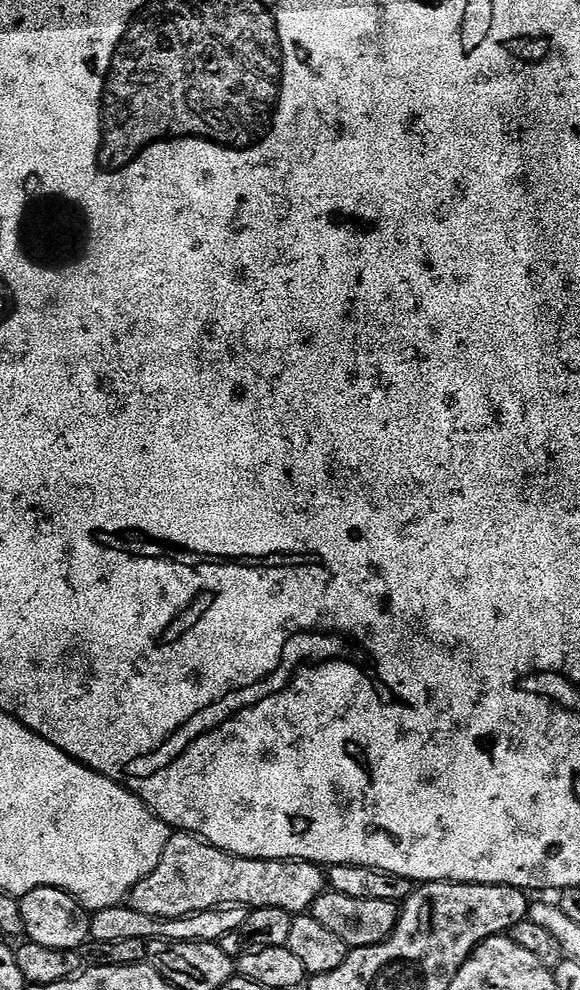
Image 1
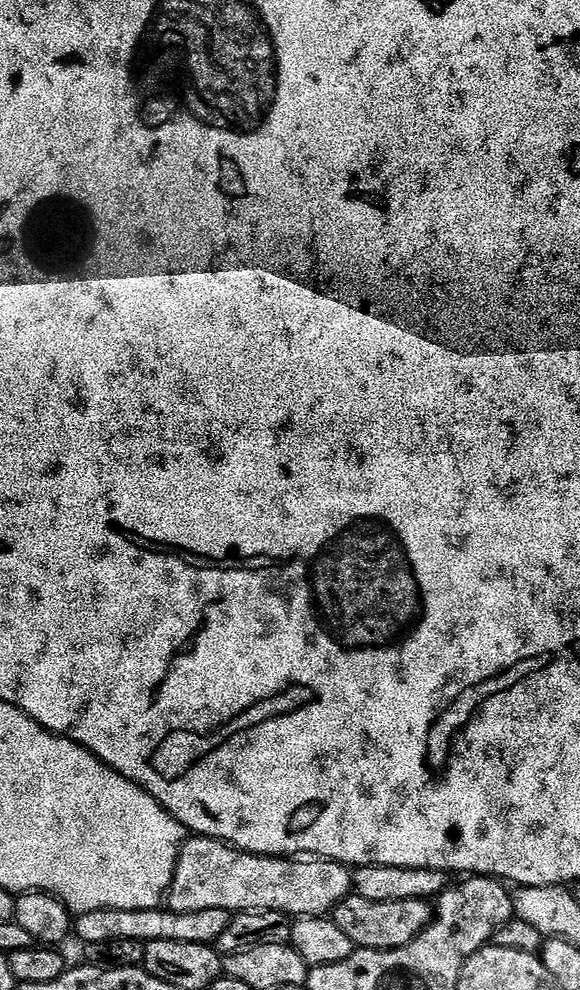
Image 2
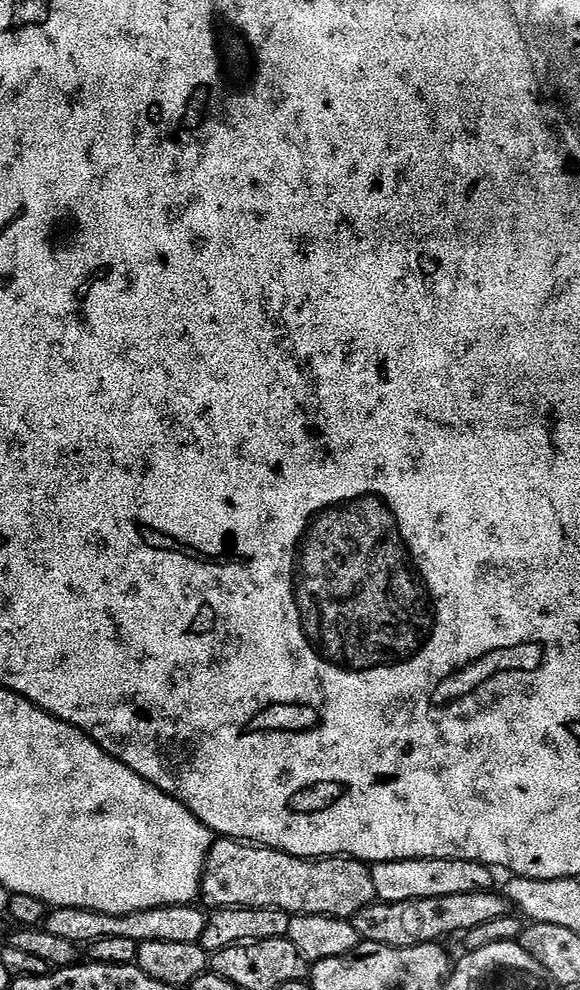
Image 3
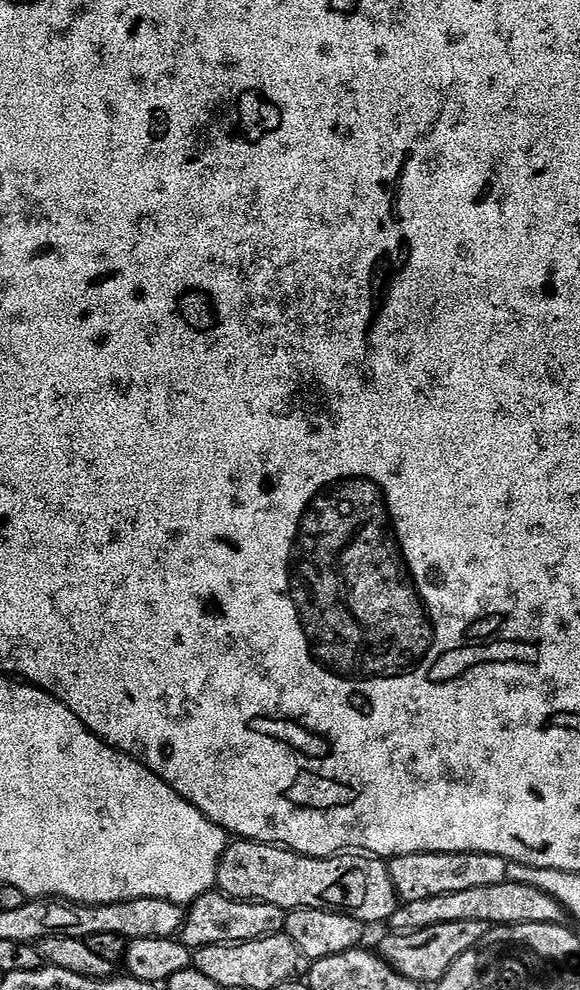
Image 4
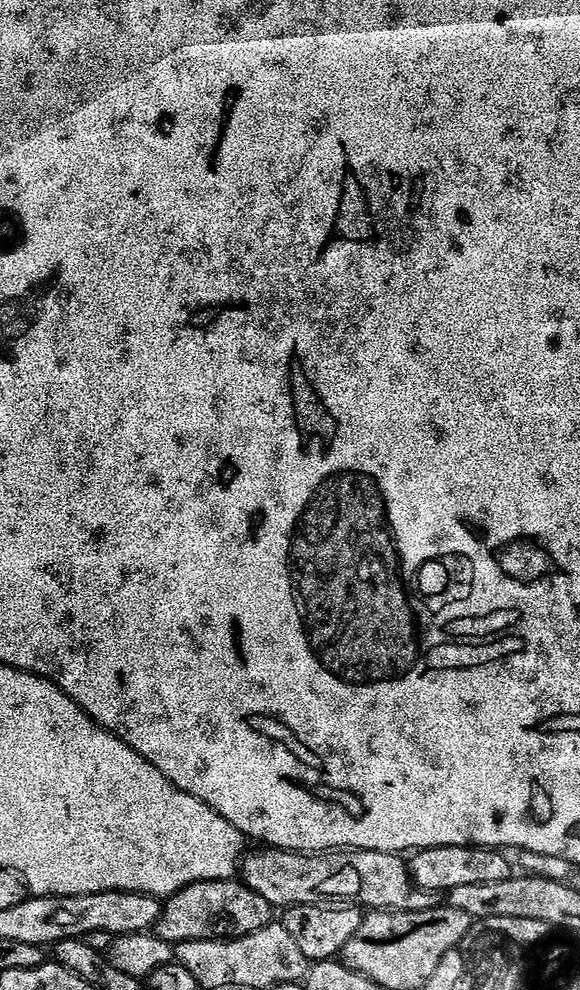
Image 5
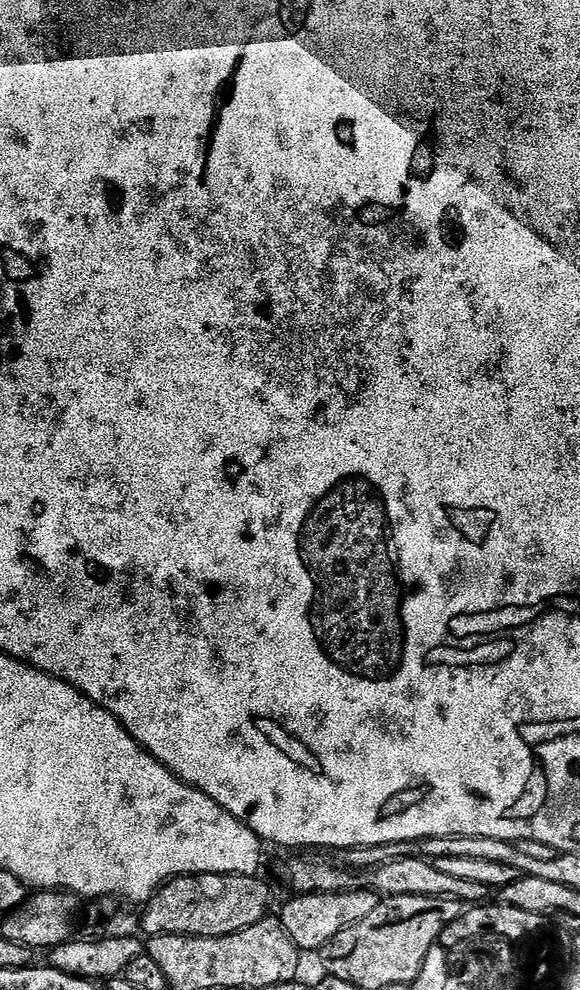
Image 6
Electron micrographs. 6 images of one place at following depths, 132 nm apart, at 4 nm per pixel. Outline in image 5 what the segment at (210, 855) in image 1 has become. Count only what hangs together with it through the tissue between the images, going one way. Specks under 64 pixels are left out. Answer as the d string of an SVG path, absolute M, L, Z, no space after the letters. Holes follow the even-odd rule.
M267 846L257 849L243 857L242 883L254 890L254 894L262 894L276 910L287 910L295 904L324 906L329 902L355 902L364 910L417 912L435 908L442 900L439 892L414 890L409 861L395 852L333 850L309 854Z

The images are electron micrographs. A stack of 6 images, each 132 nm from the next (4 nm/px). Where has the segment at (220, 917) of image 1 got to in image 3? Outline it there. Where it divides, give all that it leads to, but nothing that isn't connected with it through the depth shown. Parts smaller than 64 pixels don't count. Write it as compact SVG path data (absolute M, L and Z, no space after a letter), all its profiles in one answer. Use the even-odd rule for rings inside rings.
M175 904L169 908L151 908L141 912L131 912L125 916L111 916L101 912L91 912L85 908L54 908L47 913L42 925L44 931L54 934L54 938L66 938L71 944L86 946L98 938L130 938L137 945L146 942L190 942L198 944L202 930L206 930L208 916L200 913L192 904Z

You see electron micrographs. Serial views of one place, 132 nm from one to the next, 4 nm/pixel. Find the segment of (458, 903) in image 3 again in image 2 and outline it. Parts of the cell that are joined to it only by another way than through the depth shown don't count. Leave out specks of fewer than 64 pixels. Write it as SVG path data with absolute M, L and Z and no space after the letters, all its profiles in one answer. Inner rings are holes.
M350 894L337 908L332 909L330 918L356 948L389 952L414 942L424 927L432 923L433 915L433 905L426 900L406 898L402 902L370 902L370 898Z

